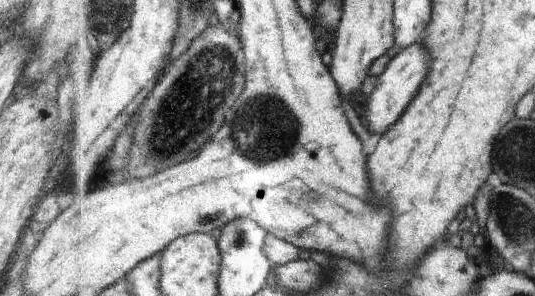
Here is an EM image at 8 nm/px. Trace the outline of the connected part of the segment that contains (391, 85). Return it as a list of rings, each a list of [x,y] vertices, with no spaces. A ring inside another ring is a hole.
[[[414,43],[412,46],[401,50],[389,64],[386,72],[380,76],[379,87],[370,96],[364,116],[370,118],[370,124],[376,132],[386,132],[390,126],[394,126],[404,112],[410,108],[410,104],[420,94],[424,82],[428,80],[432,68],[432,56],[430,50],[424,44]]]

